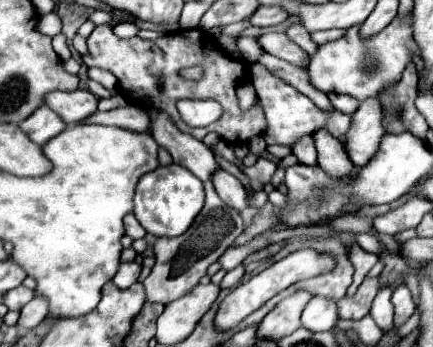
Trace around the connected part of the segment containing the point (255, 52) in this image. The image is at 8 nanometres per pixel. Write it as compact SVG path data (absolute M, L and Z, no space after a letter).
M236 37L234 41L236 41L238 51L244 53L244 59L246 59L248 63L256 63L258 57L264 53L264 51L260 49L260 45L258 45L252 37Z

